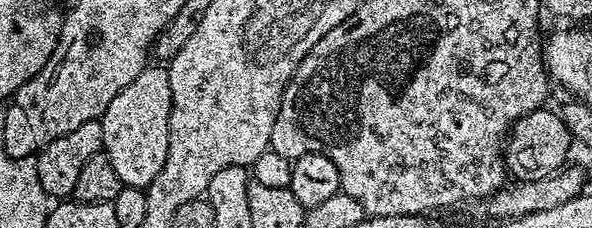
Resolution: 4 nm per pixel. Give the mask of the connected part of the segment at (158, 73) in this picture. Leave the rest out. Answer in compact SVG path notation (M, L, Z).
M146 65L145 70L119 92L99 119L103 128L103 153L111 160L111 168L115 168L122 186L148 188L167 160L169 113L173 107L171 80L164 65L153 65Z

